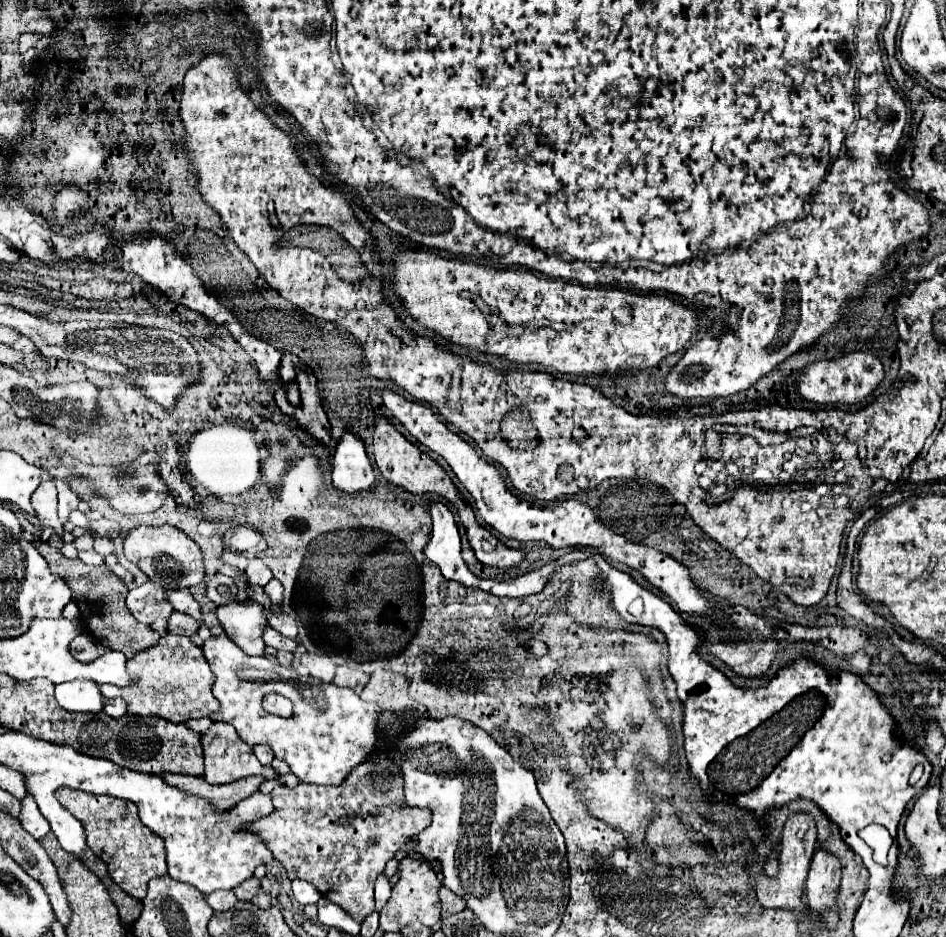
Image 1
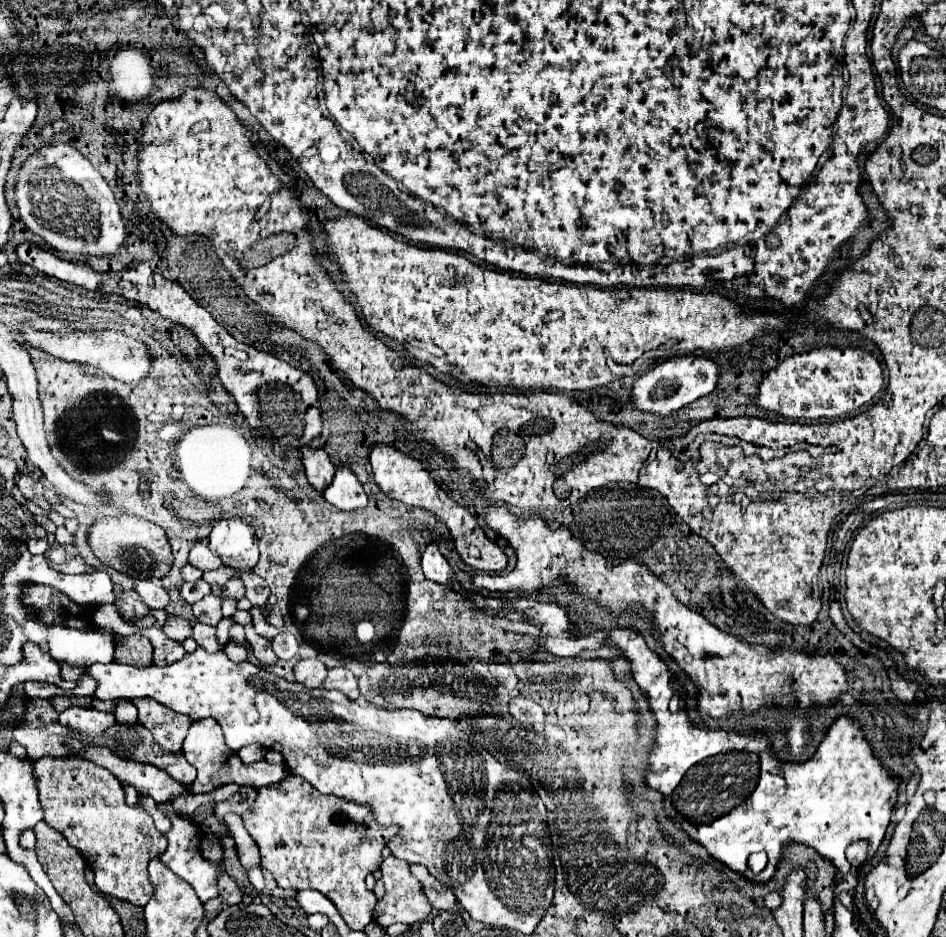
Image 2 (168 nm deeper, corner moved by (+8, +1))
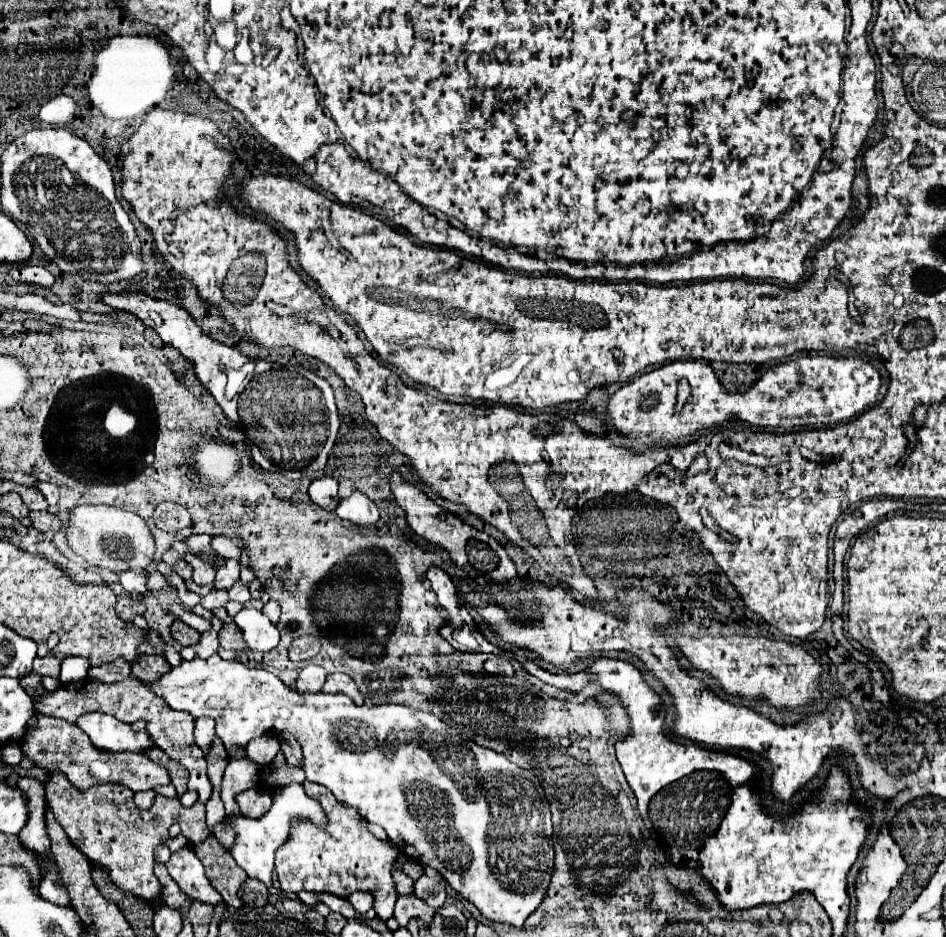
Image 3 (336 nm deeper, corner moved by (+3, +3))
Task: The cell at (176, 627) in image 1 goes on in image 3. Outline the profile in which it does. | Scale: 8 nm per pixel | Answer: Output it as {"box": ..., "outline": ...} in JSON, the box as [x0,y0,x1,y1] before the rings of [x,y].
{"box":[170,620,200,646],"outline":[[[174,620],[174,624],[170,626],[170,634],[176,642],[180,642],[182,646],[194,646],[200,640],[200,632],[196,632],[194,628],[186,626],[180,620]]]}

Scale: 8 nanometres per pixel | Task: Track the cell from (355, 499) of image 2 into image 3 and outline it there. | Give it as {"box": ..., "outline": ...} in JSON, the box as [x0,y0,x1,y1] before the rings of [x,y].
{"box":[336,492,380,528],"outline":[[[352,492],[350,498],[340,500],[340,504],[336,508],[336,514],[342,520],[350,520],[352,524],[356,524],[360,528],[370,528],[380,518],[380,512],[378,512],[376,504],[360,492]]]}

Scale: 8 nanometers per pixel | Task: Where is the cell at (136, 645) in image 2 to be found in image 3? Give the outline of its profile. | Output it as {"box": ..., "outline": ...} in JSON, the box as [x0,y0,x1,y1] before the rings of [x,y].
{"box":[132,656,172,682],"outline":[[[140,656],[134,666],[132,666],[132,674],[136,678],[140,678],[142,682],[156,682],[156,678],[160,678],[160,674],[166,674],[172,666],[162,658],[162,656]]]}

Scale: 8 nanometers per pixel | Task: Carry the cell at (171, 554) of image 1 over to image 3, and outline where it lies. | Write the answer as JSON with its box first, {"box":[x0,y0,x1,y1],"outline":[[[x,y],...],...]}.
{"box":[66,506,154,572],"outline":[[[76,506],[68,518],[66,540],[70,550],[76,556],[82,556],[90,566],[108,568],[112,572],[144,570],[154,560],[154,538],[146,522],[132,512],[114,506]]]}

